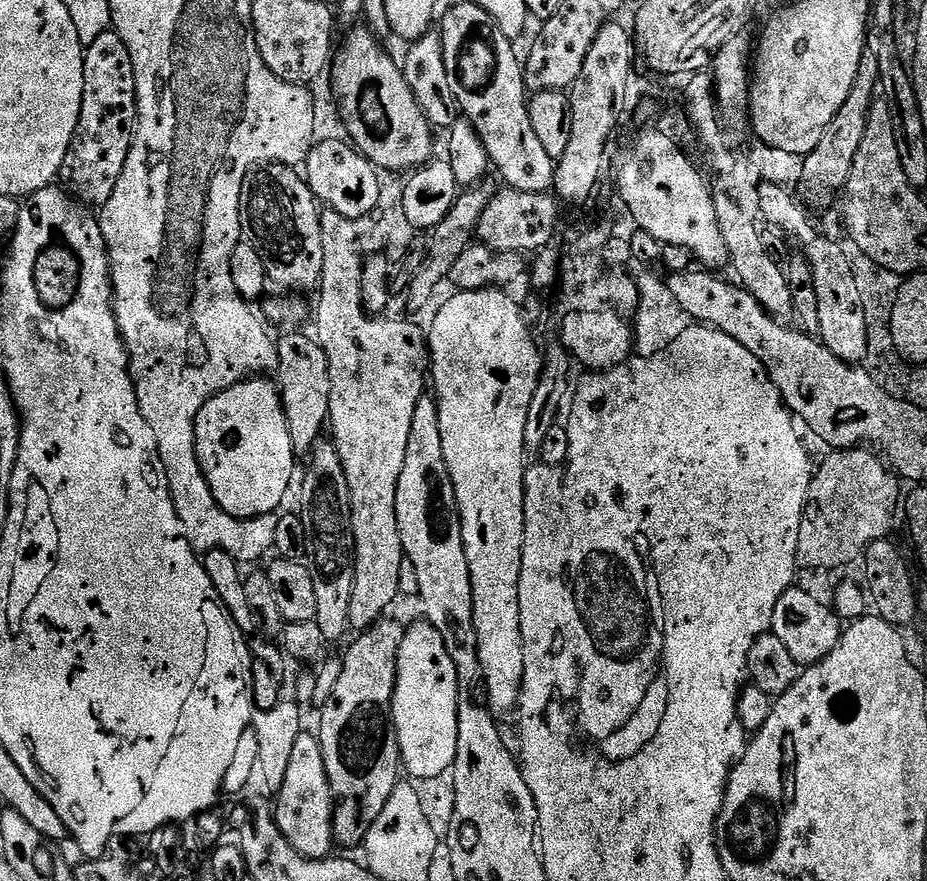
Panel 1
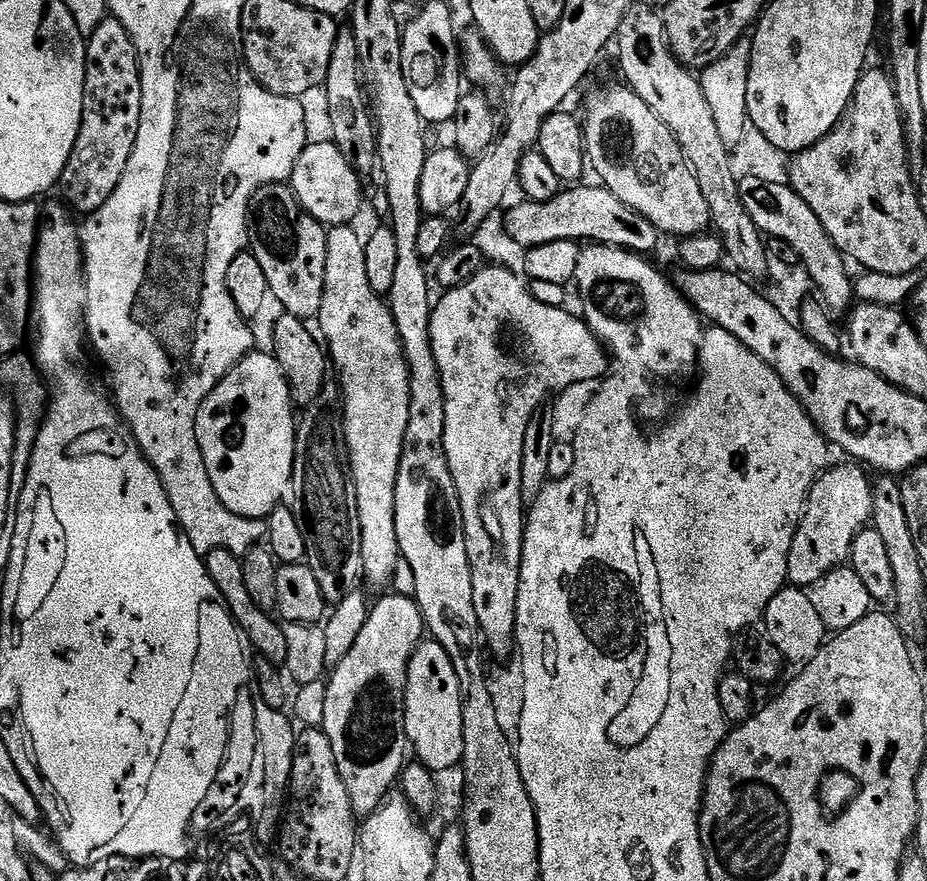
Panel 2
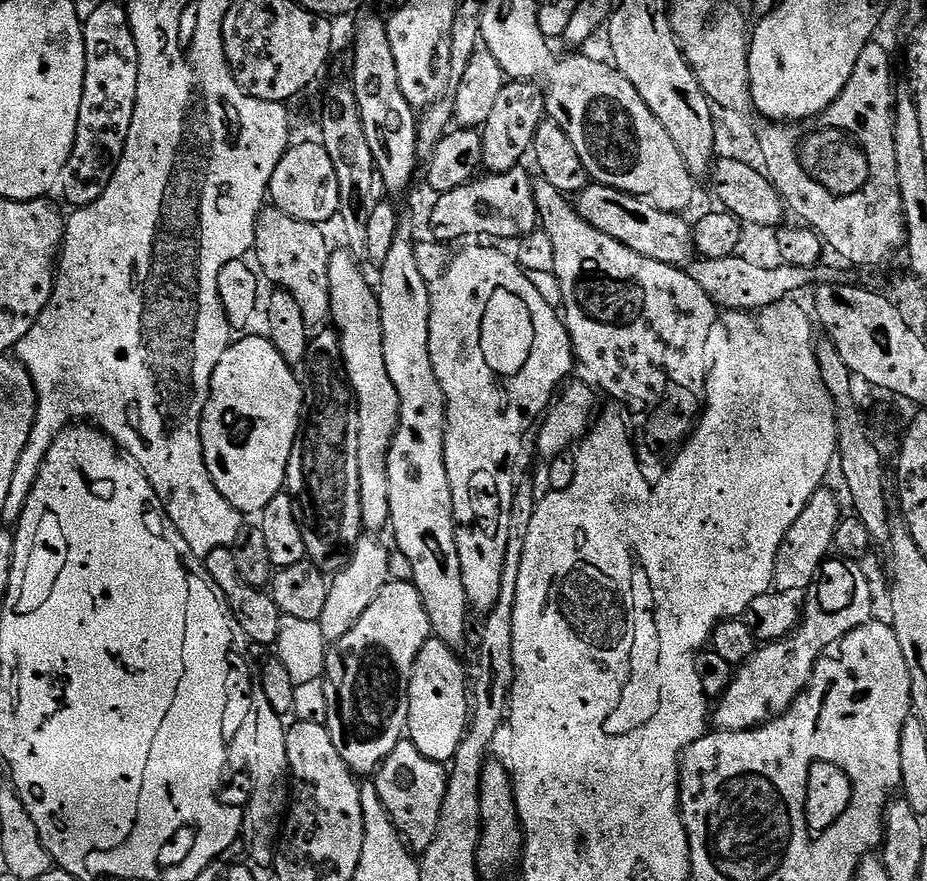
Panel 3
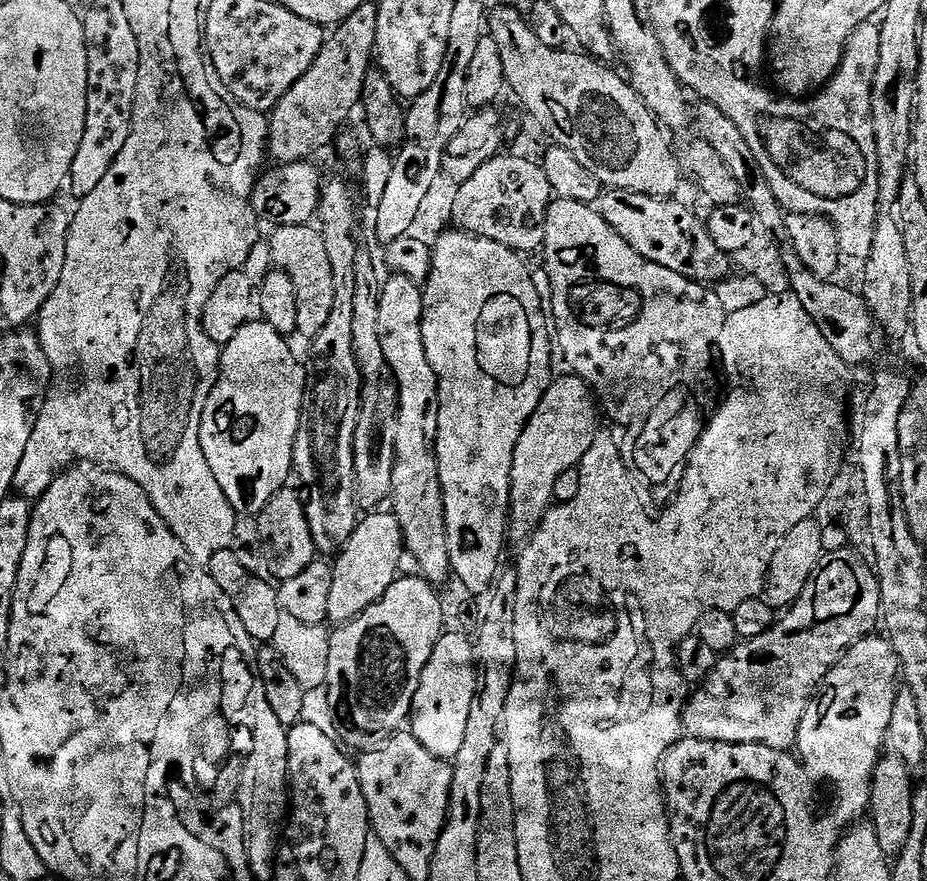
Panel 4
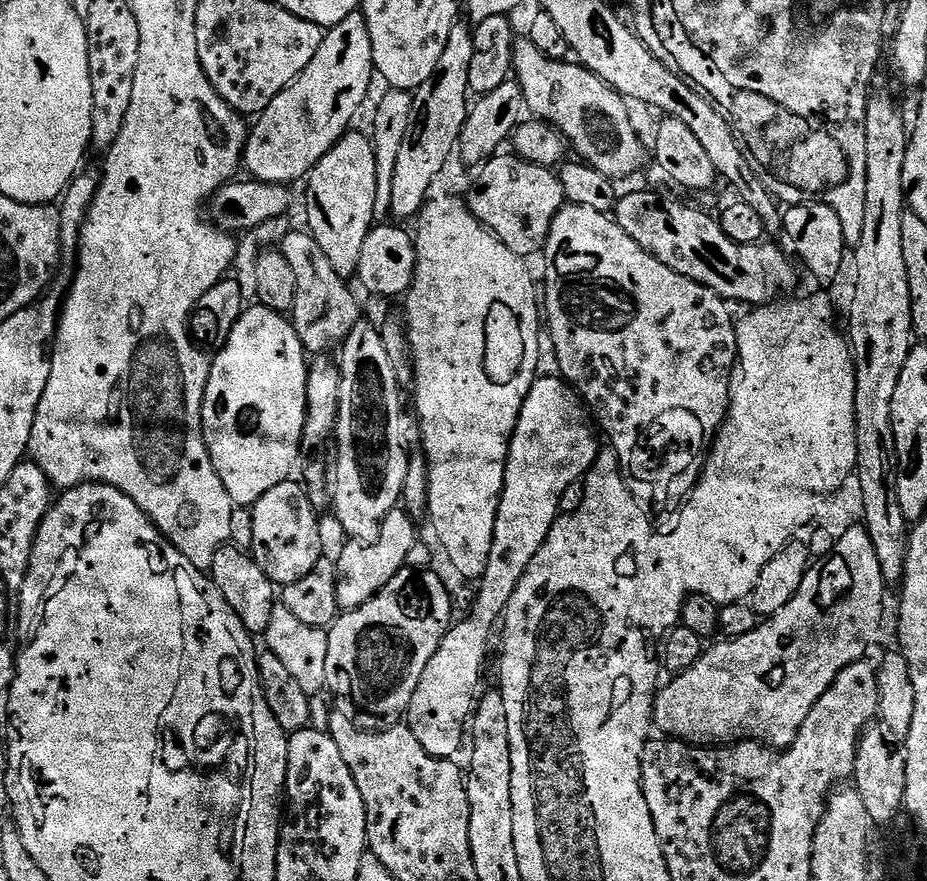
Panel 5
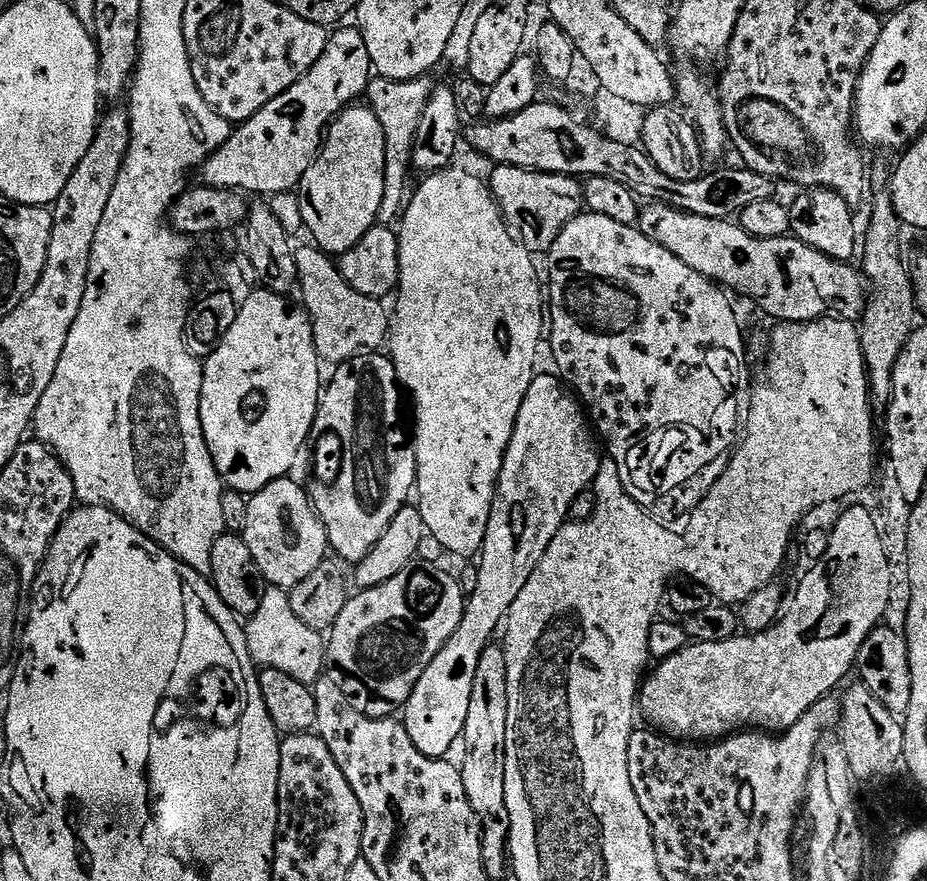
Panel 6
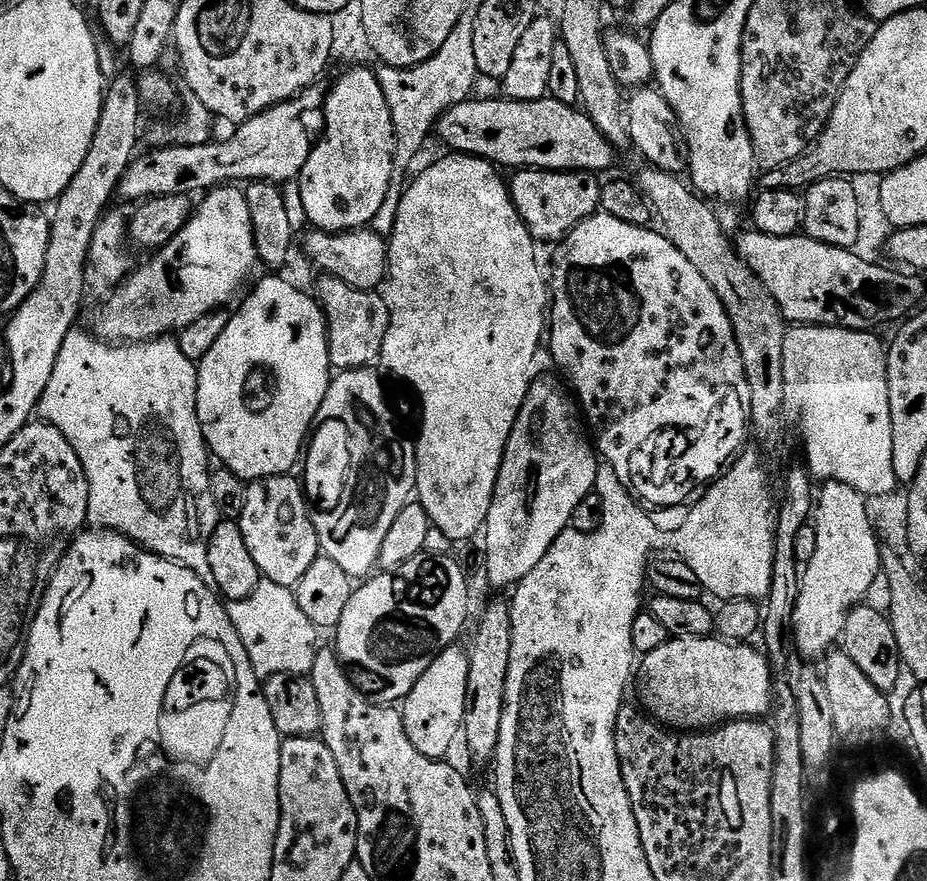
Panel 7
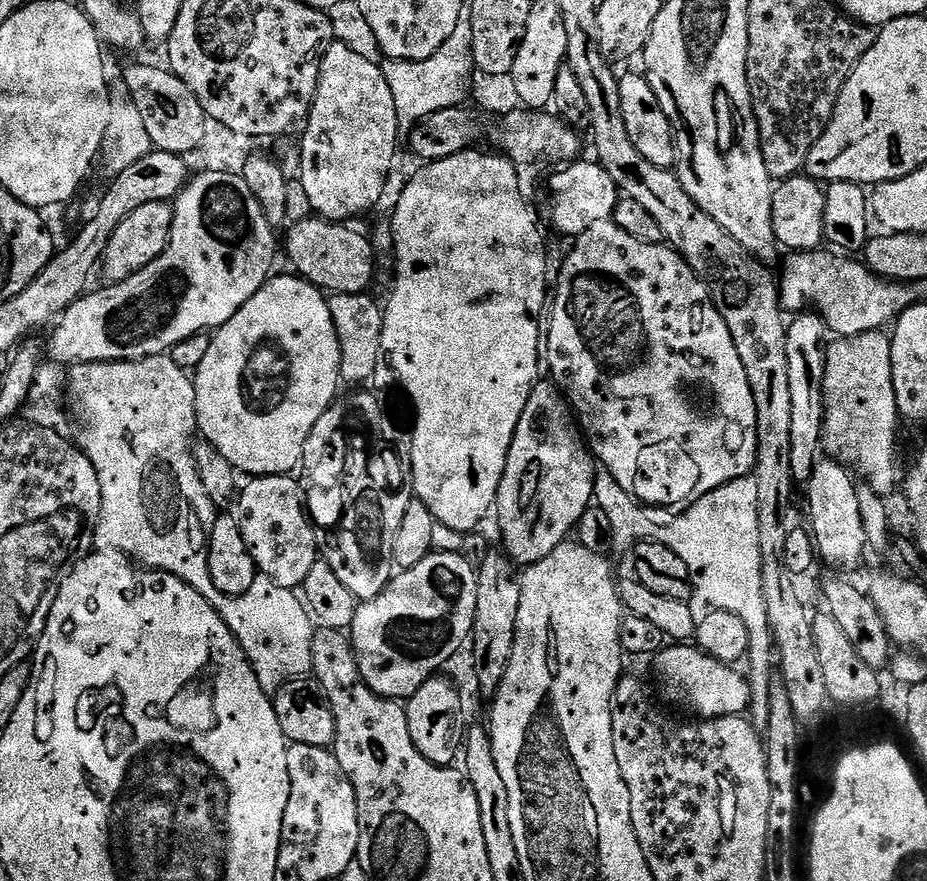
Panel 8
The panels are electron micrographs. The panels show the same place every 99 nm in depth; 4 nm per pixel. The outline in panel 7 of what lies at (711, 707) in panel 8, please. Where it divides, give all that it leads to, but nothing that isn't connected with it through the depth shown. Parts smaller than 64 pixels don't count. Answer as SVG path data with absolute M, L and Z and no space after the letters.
M669 638L658 650L643 653L638 664L639 703L643 711L661 725L684 734L712 730L734 720L767 717L774 708L774 673L767 655L763 651L755 652L748 647L752 646L744 642L729 642L723 638Z

